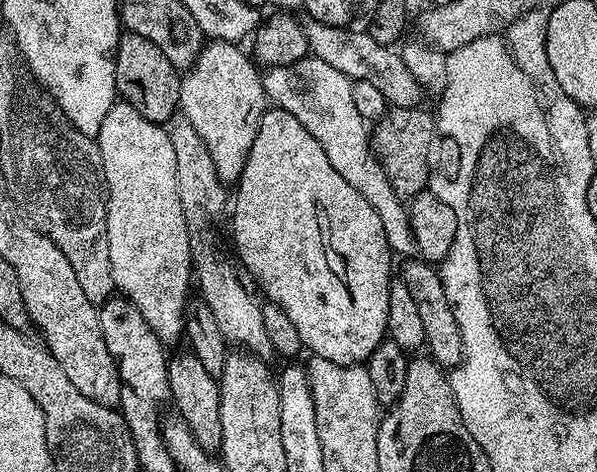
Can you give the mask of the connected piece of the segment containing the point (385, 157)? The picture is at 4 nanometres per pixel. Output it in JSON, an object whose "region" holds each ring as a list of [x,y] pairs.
{"region":[[[424,107],[415,109],[389,108],[384,116],[375,122],[370,133],[372,152],[384,169],[394,187],[394,191],[402,199],[417,197],[430,185],[428,177],[428,160],[432,157],[432,137],[436,133],[436,122],[433,114]]]}

